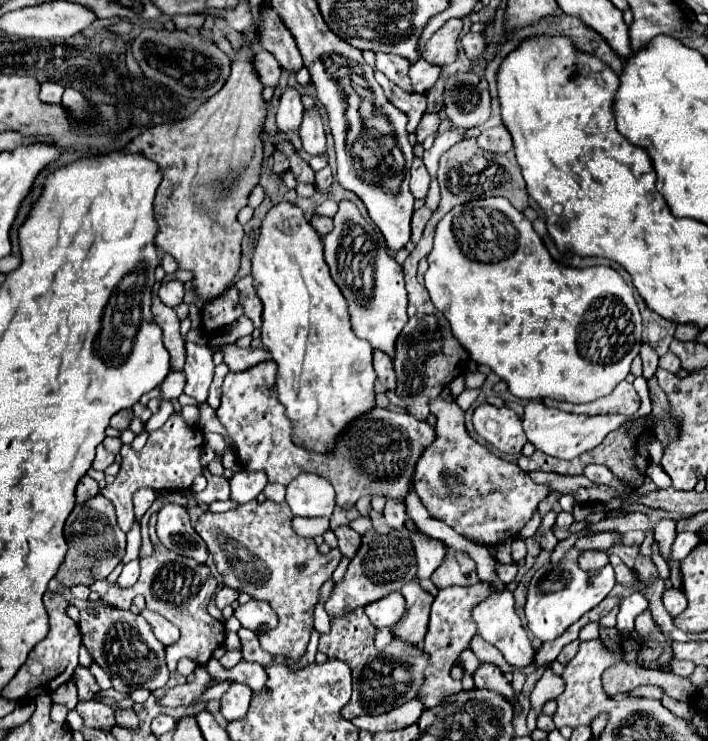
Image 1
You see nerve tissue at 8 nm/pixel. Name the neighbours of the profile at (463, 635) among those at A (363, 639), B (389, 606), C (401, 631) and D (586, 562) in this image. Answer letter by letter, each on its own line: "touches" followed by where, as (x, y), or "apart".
A: touches (423, 669)
B: apart
C: touches (428, 620)
D: apart

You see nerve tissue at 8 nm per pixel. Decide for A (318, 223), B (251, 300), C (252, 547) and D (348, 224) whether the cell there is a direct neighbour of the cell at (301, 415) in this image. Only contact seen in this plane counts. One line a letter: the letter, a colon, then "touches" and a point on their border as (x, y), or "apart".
A: touches (315, 230)
B: touches (259, 298)
C: apart
D: touches (344, 297)

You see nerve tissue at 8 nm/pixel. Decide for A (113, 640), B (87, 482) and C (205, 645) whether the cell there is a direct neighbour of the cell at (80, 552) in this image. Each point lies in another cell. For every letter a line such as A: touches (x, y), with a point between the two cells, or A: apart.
A: apart
B: touches (88, 500)
C: touches (98, 580)

